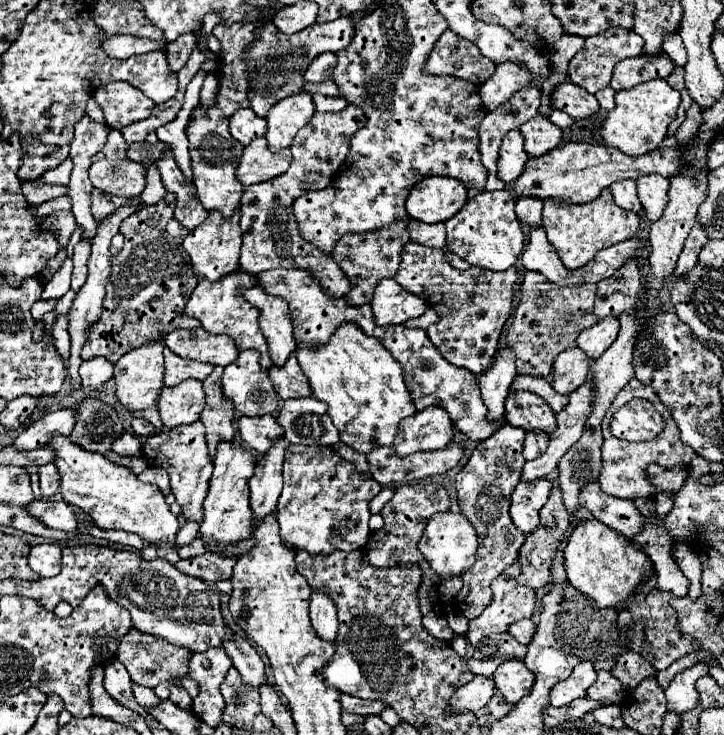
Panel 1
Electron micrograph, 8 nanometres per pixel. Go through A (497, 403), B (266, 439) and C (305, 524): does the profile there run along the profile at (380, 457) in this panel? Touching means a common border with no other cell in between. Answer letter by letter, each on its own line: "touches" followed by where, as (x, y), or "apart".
A: apart
B: apart
C: touches (375, 480)

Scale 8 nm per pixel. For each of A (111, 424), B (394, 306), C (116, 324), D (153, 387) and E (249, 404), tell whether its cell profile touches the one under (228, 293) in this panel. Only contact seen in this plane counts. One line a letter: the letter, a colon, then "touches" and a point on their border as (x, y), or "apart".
A: apart
B: apart
C: touches (187, 302)
D: apart
E: touches (260, 356)

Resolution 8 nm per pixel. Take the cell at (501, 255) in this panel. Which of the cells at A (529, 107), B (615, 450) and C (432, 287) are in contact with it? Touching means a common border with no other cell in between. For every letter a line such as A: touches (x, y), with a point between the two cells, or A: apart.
A: touches (496, 189)
B: apart
C: touches (488, 269)

